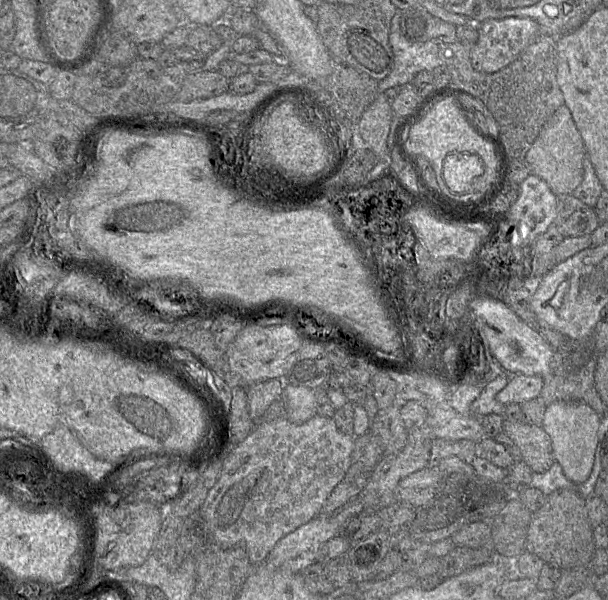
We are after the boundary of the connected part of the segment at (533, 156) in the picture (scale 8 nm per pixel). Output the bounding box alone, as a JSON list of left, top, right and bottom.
[525,104,585,195]

